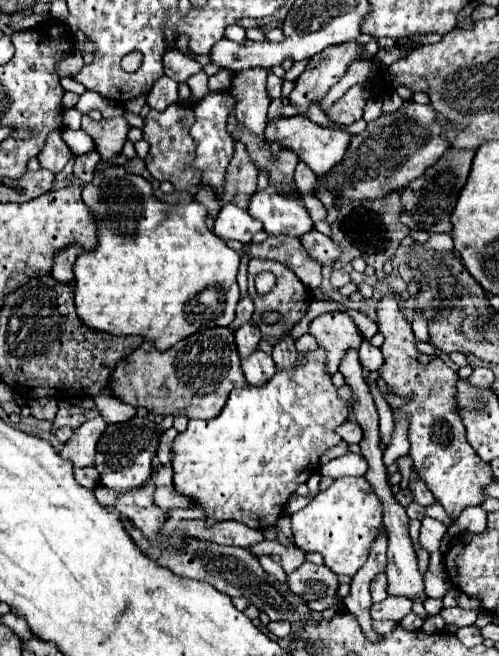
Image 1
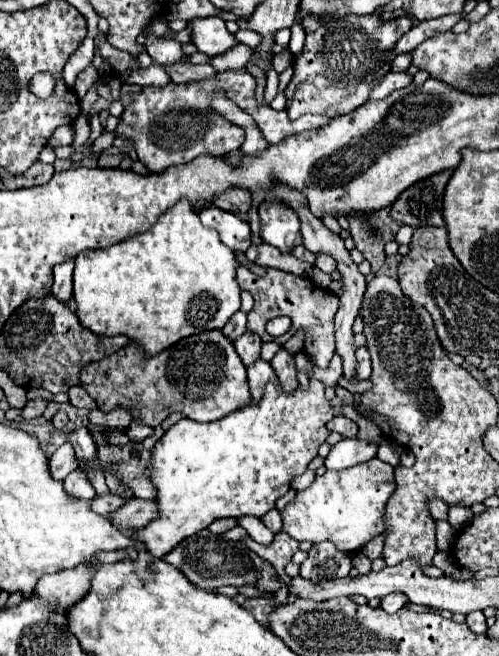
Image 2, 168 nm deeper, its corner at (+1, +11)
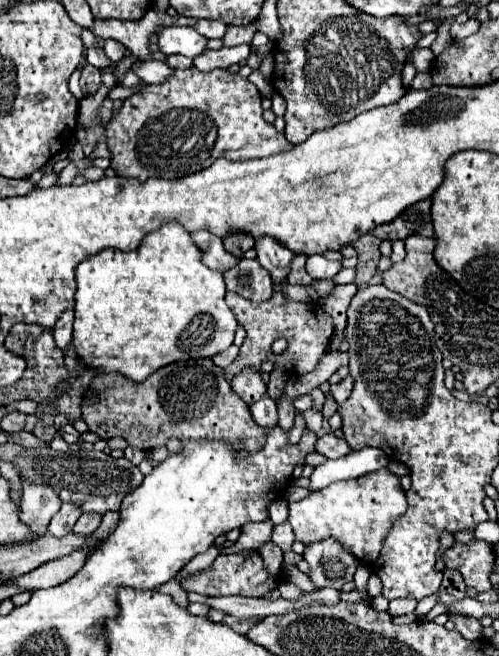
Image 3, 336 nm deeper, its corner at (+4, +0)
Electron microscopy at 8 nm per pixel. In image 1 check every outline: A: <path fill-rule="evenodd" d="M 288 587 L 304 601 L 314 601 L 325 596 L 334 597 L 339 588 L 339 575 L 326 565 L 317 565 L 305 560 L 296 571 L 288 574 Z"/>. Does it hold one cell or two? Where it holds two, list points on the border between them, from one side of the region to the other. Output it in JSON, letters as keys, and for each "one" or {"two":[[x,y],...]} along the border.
{"A":"one"}

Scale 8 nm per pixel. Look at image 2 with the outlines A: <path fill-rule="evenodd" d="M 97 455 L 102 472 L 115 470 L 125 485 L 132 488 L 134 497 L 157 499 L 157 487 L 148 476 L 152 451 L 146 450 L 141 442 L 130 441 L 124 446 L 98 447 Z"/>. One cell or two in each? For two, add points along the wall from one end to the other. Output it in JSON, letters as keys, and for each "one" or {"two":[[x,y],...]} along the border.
{"A":"one"}

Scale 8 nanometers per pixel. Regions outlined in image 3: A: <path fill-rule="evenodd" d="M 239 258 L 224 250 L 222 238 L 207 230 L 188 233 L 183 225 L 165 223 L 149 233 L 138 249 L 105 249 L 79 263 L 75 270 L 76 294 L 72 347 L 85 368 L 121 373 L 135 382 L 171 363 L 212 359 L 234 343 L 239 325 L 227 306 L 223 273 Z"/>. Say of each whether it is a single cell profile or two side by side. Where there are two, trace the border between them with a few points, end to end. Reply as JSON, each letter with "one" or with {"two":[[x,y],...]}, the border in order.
{"A":{"two":[[190,233],[189,237],[200,252],[201,260],[210,269],[215,269],[222,274]]}}

